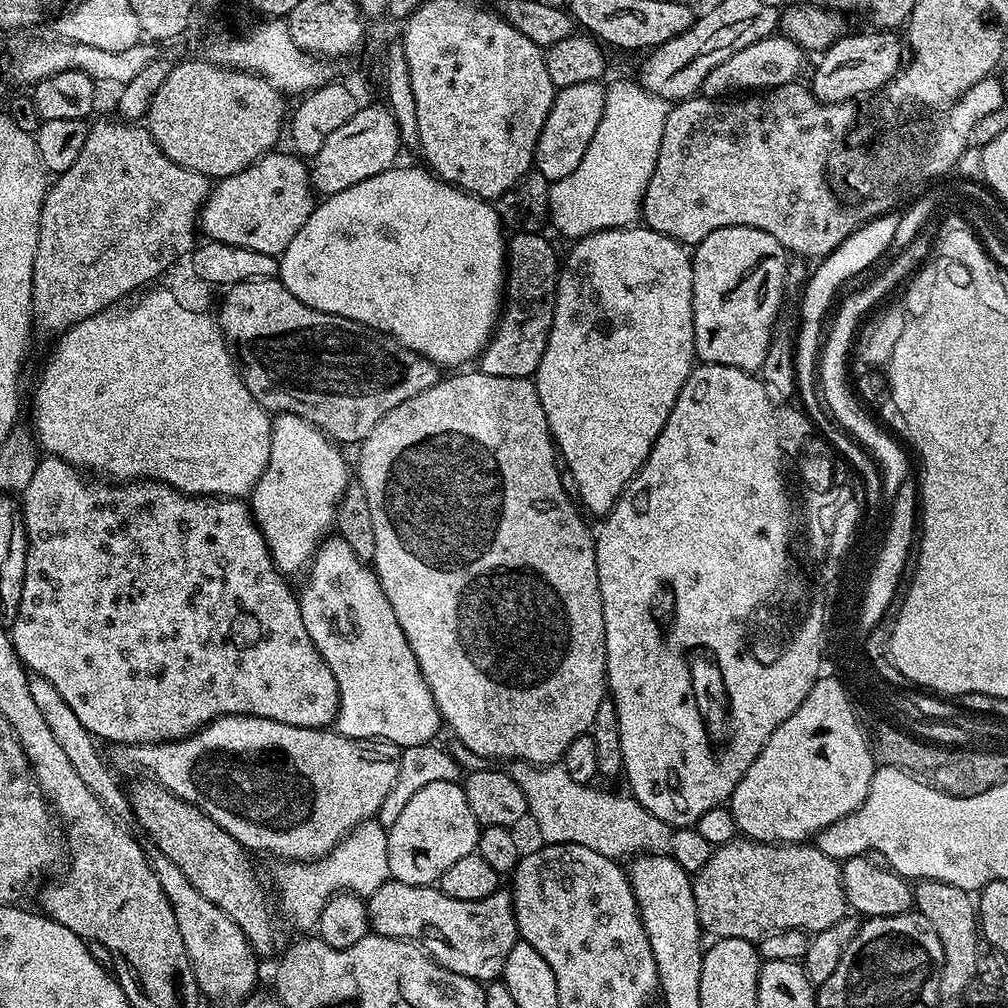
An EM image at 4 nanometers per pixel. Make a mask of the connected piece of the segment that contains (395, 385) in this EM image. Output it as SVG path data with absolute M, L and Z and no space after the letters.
M278 278L243 280L225 292L228 293L220 304L218 323L225 340L234 349L240 375L244 377L250 394L254 394L269 413L294 414L310 422L333 442L359 445L383 416L394 410L394 406L402 406L406 398L422 394L422 390L441 379L441 369L422 354L402 346L385 332L376 332L365 324L326 314L298 302Z

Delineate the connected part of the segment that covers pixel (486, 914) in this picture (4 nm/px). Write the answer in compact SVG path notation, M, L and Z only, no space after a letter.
M389 878L382 886L378 886L378 890L374 890L372 896L367 897L366 903L368 926L375 935L418 942L420 947L443 968L454 974L462 974L471 980L499 981L504 975L506 958L510 958L510 950L514 950L518 939L512 893L508 890L497 890L485 900L463 900L450 898L436 886L407 884Z

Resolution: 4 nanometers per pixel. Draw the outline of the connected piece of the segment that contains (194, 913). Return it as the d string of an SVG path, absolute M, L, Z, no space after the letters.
M145 843L144 853L162 886L162 894L166 894L174 910L174 918L178 922L178 930L182 934L182 942L186 946L192 973L201 993L205 997L250 995L256 988L256 975L260 972L261 961L246 934L242 934L230 914L218 910L210 898L202 898L202 894L190 886L190 878L186 878L186 874L182 874L182 870L178 870L178 866L174 866L174 862L170 862L170 858L166 858L156 844Z

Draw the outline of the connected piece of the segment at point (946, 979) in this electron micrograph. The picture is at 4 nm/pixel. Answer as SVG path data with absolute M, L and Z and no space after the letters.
M922 880L914 888L914 908L928 919L930 926L934 926L934 934L938 934L938 942L942 942L944 961L942 974L938 978L938 994L941 1001L947 1002L958 998L960 1000L970 982L978 980L978 973L982 968L982 956L980 960L982 933L977 901L973 893L958 886L950 886L950 882Z

